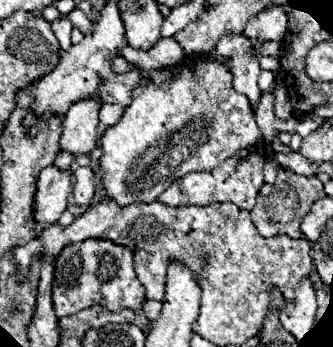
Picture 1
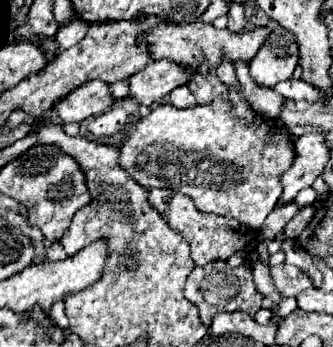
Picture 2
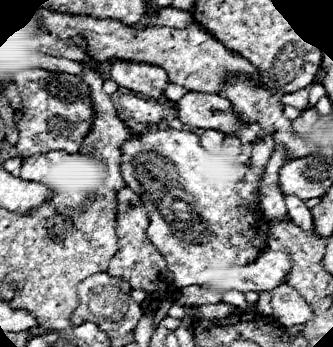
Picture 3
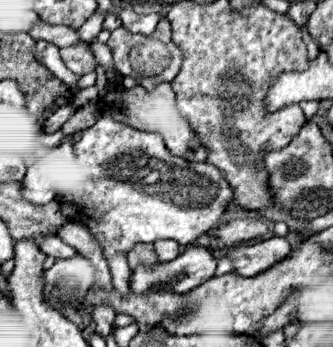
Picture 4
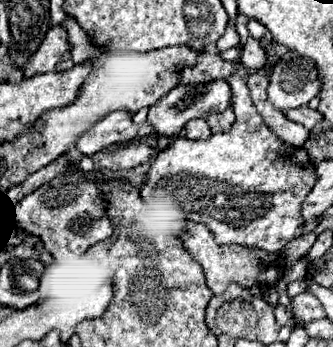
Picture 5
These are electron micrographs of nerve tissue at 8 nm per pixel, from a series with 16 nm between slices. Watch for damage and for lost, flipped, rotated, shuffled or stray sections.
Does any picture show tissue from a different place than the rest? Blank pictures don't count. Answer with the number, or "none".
none

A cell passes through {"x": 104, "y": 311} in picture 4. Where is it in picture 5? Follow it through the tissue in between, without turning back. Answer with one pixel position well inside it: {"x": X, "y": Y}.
{"x": 253, "y": 56}

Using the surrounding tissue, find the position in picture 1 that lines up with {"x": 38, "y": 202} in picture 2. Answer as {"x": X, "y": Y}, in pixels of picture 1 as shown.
{"x": 102, "y": 292}

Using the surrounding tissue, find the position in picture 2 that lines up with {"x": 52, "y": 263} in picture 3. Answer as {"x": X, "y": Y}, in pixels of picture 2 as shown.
{"x": 151, "y": 297}

